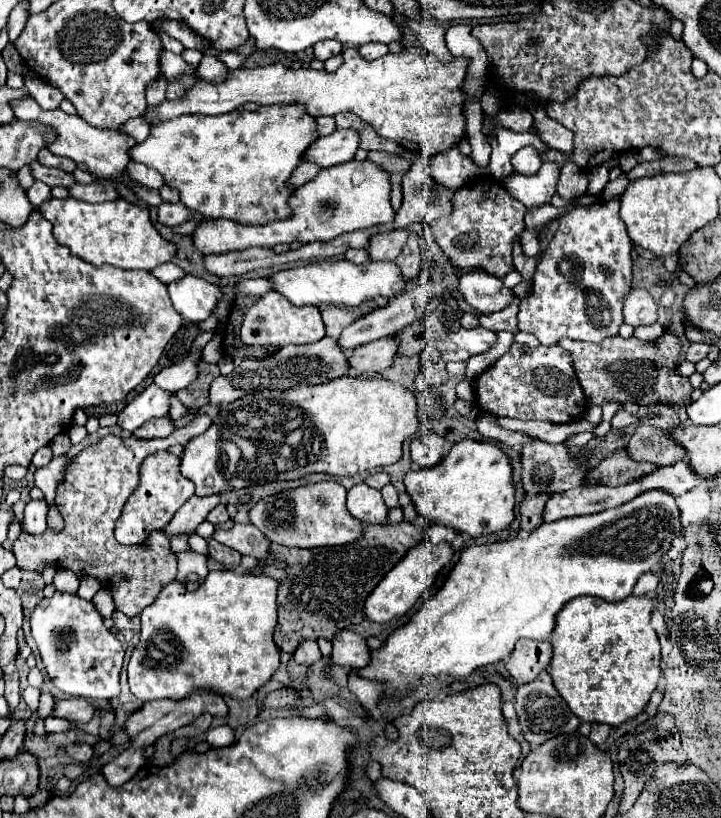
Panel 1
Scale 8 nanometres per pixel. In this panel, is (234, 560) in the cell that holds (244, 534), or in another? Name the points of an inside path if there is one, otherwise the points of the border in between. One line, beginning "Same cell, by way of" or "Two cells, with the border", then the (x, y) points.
Two cells, with the border (211, 539), (231, 549), (235, 549), (242, 556)

